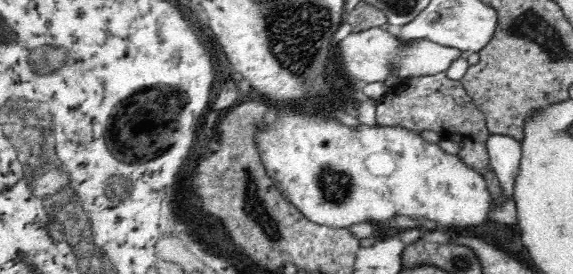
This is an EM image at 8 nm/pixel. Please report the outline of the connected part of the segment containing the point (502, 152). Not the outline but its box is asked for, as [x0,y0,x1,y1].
[488,136,520,195]

